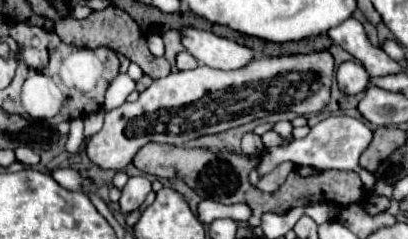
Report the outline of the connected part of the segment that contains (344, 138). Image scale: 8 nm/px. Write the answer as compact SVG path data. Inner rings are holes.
M347 115L327 117L327 119L319 121L315 127L311 127L311 133L305 139L295 139L293 143L289 143L285 147L265 149L263 155L259 157L257 173L259 173L259 177L265 177L267 173L275 171L283 161L291 161L297 167L299 165L313 165L313 167L317 167L321 171L327 171L327 169L351 169L351 171L357 171L361 175L365 189L369 193L373 193L375 183L377 183L375 176L359 167L359 157L367 149L367 145L371 143L371 139L373 139L373 131L363 121L359 121L355 117L347 117Z

